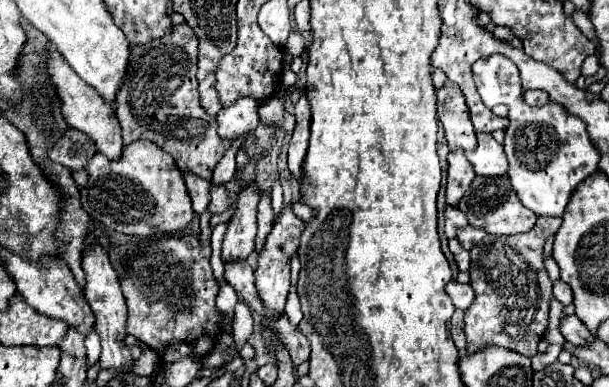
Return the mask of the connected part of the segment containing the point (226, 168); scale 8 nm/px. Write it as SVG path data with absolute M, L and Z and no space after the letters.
M249 133L241 136L238 140L233 141L223 159L221 159L214 169L211 185L226 184L233 178L236 170L236 152L238 148L242 146L248 135Z

